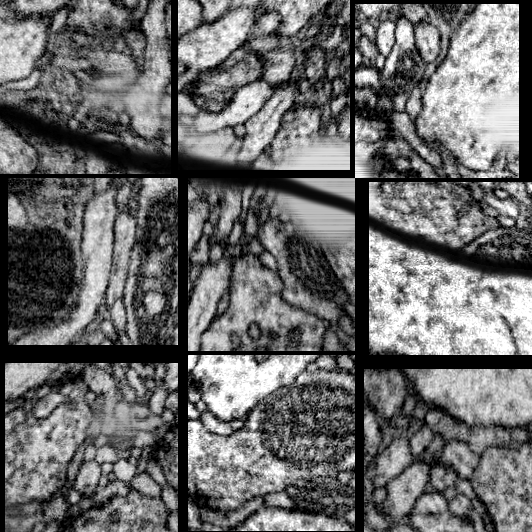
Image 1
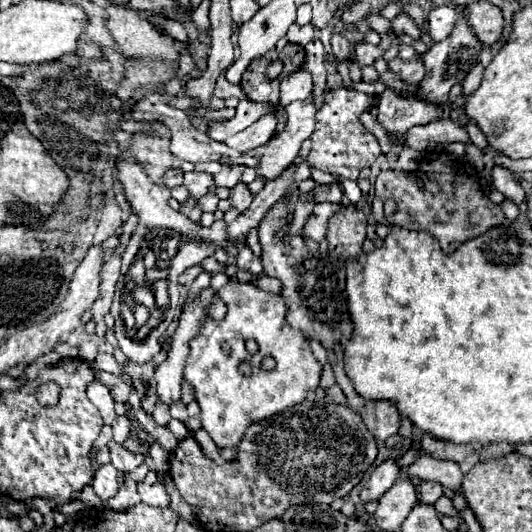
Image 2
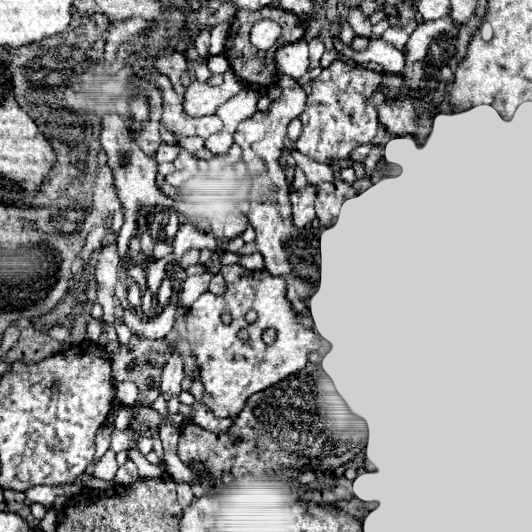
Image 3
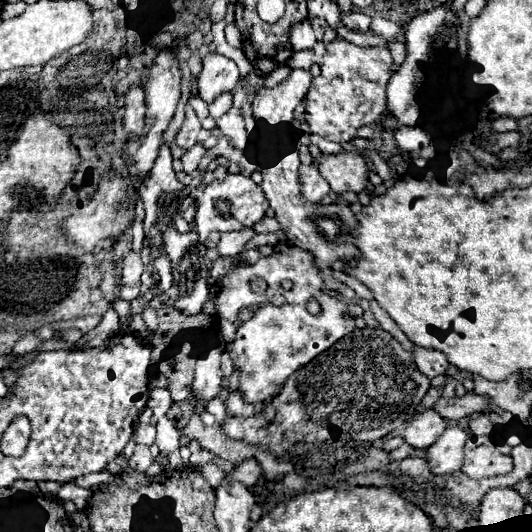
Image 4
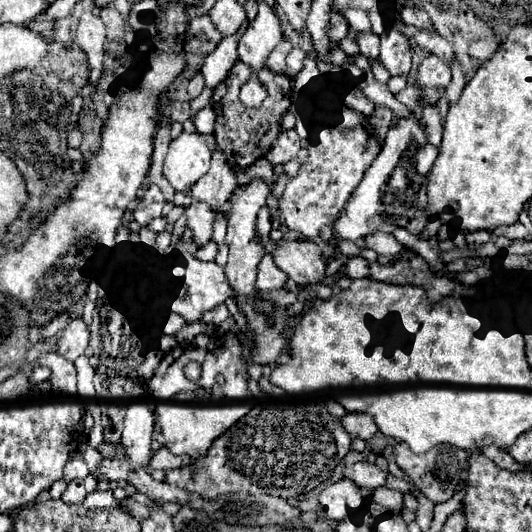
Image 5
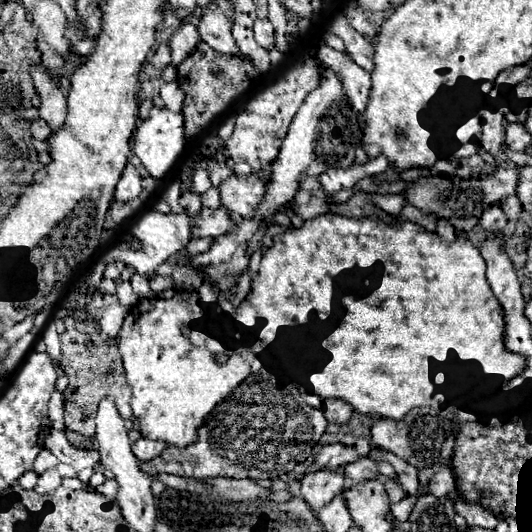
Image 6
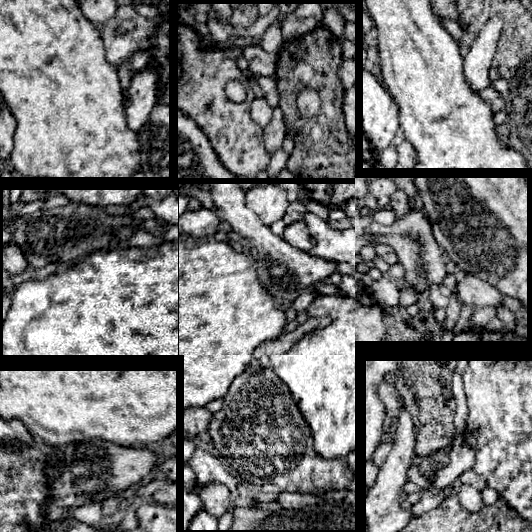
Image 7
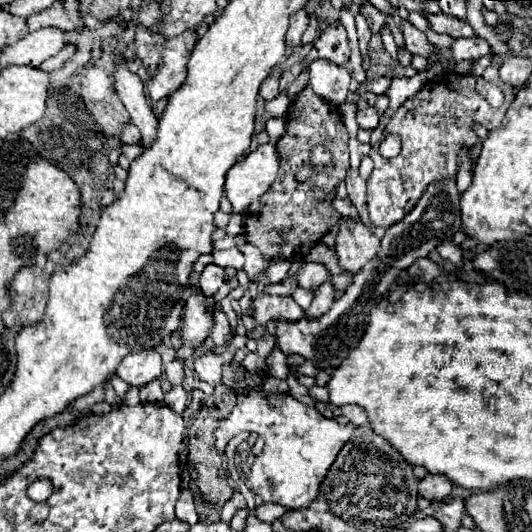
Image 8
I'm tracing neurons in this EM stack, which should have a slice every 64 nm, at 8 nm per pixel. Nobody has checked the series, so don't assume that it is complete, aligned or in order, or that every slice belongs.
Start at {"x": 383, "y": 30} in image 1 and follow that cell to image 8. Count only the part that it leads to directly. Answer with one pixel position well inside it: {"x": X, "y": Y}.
{"x": 516, "y": 70}

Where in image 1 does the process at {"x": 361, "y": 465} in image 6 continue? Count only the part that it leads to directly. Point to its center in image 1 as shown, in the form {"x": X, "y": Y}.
{"x": 441, "y": 479}

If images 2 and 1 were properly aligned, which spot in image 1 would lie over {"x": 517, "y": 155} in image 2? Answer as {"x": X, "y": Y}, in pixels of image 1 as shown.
{"x": 469, "y": 172}

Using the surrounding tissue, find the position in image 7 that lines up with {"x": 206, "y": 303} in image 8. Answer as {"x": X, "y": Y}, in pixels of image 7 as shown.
{"x": 406, "y": 234}

